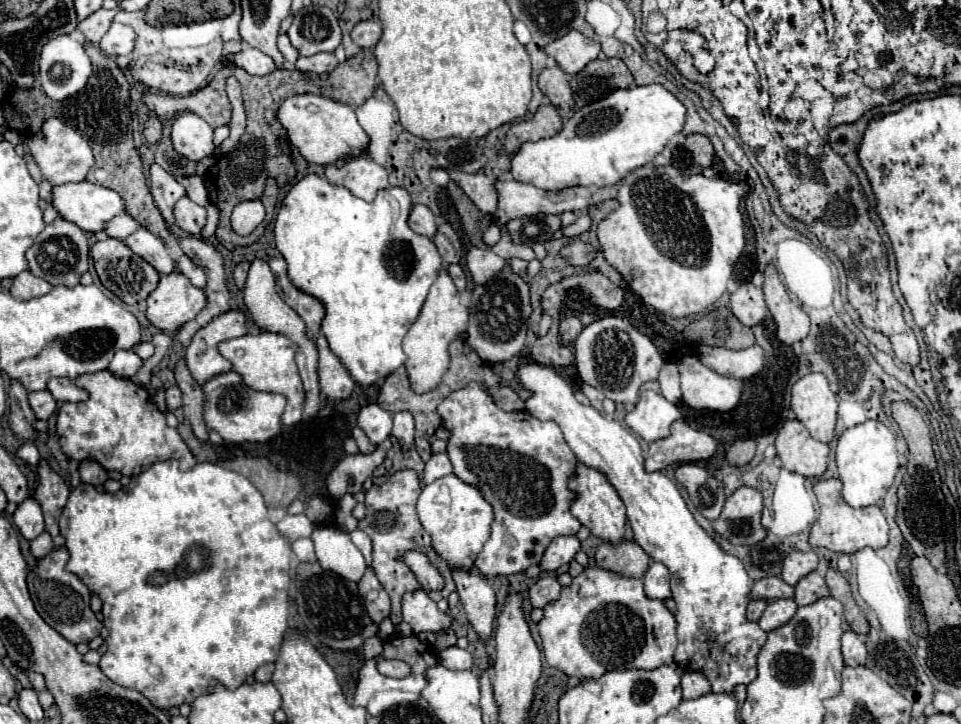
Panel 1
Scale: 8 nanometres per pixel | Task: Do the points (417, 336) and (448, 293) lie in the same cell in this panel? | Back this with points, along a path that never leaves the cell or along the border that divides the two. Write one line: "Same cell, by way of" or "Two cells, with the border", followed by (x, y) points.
Same cell, by way of (429, 312)

